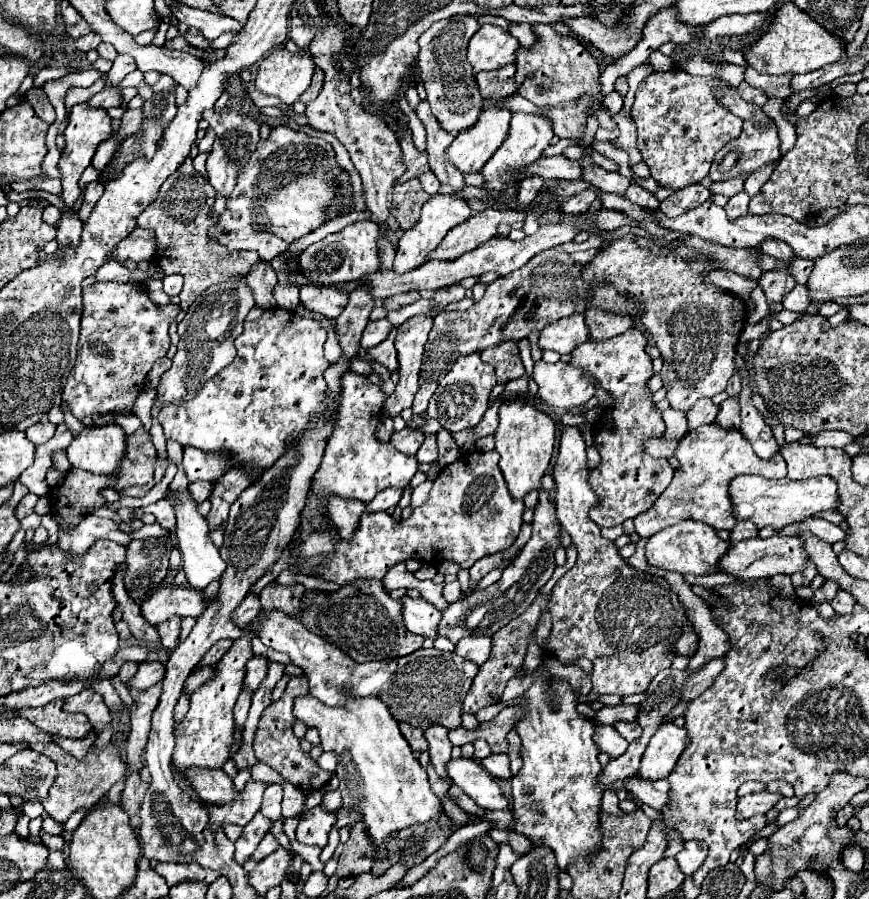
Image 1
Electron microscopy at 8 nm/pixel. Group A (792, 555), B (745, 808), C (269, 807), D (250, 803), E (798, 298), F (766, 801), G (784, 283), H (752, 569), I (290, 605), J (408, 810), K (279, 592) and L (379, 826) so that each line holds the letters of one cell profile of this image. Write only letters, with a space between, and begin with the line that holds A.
A H
B F
C
D
E
G
I K
J L

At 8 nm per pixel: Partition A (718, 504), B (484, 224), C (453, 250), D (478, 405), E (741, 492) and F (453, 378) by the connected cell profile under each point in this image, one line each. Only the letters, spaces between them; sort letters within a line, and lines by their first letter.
A
B C
D F
E

